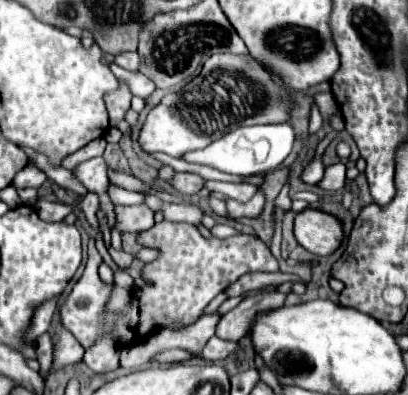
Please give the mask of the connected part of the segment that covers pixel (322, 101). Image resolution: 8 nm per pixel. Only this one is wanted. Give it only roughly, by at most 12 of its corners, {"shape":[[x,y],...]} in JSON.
{"shape":[[332,92],[314,96],[324,122],[338,110]]}

